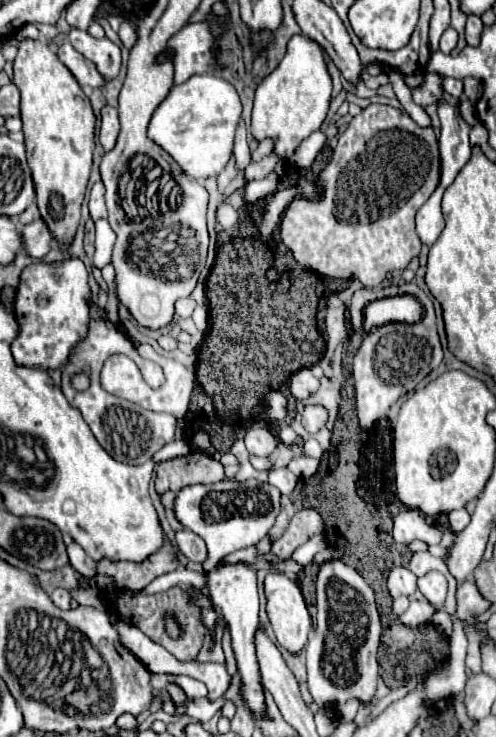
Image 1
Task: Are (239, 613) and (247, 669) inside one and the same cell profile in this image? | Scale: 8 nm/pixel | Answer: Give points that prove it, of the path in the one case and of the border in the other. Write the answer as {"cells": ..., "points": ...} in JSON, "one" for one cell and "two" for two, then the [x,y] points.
{"cells":"one","points":[[244,660]]}

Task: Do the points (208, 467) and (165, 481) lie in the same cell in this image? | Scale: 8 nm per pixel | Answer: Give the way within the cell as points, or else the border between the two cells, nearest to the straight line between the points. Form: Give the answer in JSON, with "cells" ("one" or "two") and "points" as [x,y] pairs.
{"cells":"one","points":[[169,471]]}

